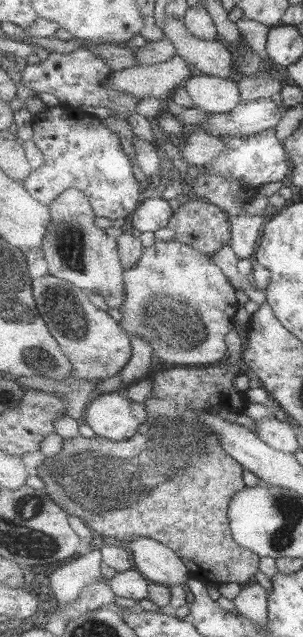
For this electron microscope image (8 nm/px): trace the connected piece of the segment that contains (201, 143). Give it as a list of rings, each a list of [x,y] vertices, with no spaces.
[[[201,129],[194,130],[188,139],[183,140],[181,155],[189,164],[196,166],[210,166],[212,160],[224,154],[224,141],[220,137],[207,134]]]

